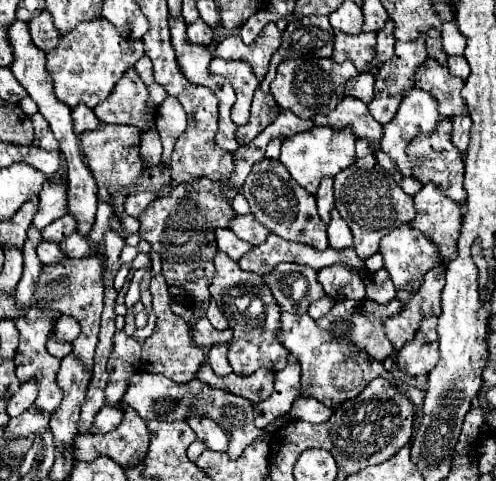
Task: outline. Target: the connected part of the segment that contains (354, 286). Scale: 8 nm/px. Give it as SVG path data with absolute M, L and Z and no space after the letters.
M334 264L318 270L318 280L324 286L324 292L336 302L346 298L354 298L354 300L366 298L360 272L356 272L356 268L350 268L346 264Z

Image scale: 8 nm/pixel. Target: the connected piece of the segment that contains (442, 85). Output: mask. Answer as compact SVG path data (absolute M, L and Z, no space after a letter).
M428 58L416 70L416 88L430 92L440 104L440 114L446 118L468 114L466 104L460 96L462 86L464 86L464 80L460 80L458 76L452 76L448 68L436 64L436 60L432 58Z

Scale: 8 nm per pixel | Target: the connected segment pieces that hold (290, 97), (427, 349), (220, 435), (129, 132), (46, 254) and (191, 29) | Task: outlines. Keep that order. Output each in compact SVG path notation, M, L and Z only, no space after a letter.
M332 58L286 60L278 66L278 74L276 74L274 82L270 84L270 90L282 108L292 110L302 120L308 120L318 114L324 116L324 114L332 112L338 106L338 102L344 98L346 82L350 78L354 78L356 74L358 74L358 70L354 64L348 64L348 62L336 64Z
M428 316L420 322L416 336L396 354L398 370L416 376L416 374L428 374L438 364L436 322L438 322L436 316Z
M190 416L188 424L196 432L196 436L206 442L208 450L214 450L214 452L228 450L228 436L220 430L220 426L216 422L212 422L208 418L200 418L200 416Z
M100 124L96 130L84 132L80 140L86 164L98 184L98 200L112 204L116 214L122 216L124 200L136 190L136 178L144 170L144 162L140 158L140 130L136 126Z
M40 242L36 252L38 252L42 264L58 264L60 260L66 260L64 252L60 252L58 244L54 244L54 242Z
M198 18L196 22L188 24L188 40L192 44L204 44L208 46L212 42L212 28L208 28L208 24L204 24L202 18Z

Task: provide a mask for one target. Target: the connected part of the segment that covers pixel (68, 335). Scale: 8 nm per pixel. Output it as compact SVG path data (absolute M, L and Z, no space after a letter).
M60 316L56 326L54 326L54 336L58 340L66 340L66 342L72 342L76 336L80 334L80 324L76 324L76 318L72 316Z

